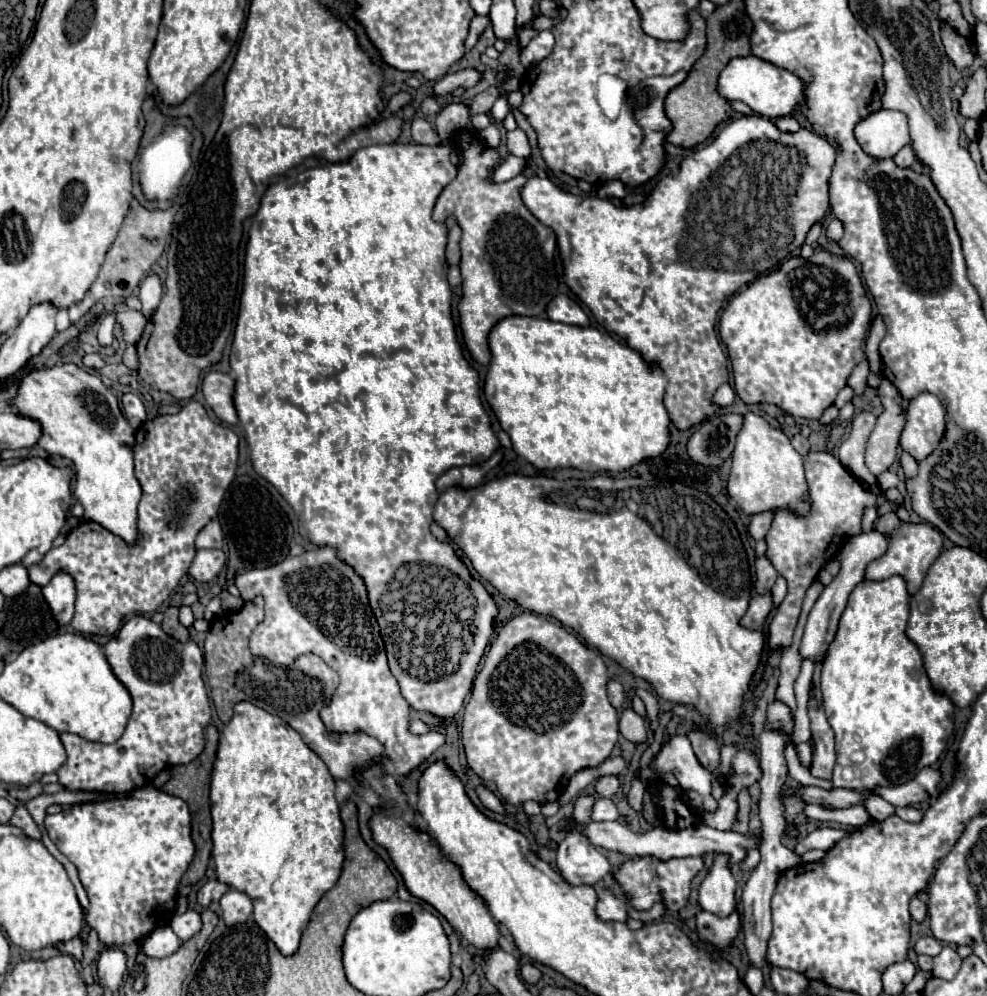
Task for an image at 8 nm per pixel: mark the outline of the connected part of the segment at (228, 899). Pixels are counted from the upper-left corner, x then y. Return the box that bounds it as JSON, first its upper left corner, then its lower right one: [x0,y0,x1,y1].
[221,890,253,926]

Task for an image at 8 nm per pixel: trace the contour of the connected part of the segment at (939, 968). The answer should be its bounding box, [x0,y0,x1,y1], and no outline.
[933,946,961,980]

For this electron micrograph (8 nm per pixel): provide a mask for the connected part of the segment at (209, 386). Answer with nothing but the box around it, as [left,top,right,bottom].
[203,372,237,424]

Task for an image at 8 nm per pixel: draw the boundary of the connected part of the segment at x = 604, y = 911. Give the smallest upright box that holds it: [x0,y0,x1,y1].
[597,888,627,922]

